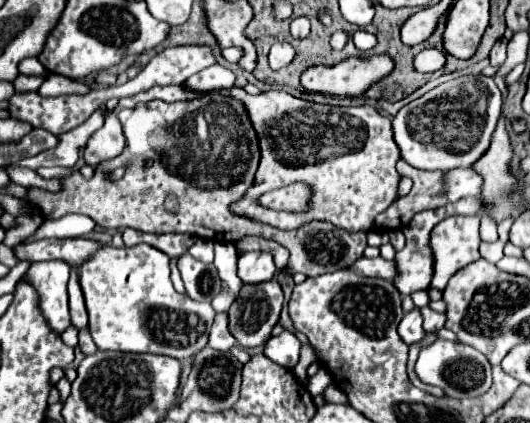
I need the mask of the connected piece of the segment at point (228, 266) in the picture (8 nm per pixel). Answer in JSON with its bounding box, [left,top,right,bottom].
[213,242,243,294]

